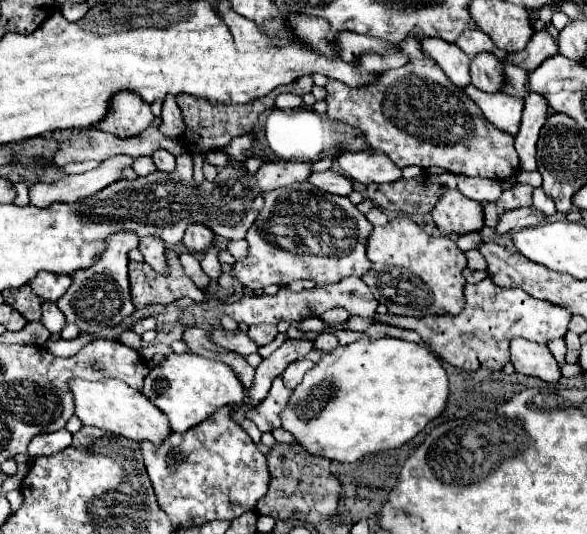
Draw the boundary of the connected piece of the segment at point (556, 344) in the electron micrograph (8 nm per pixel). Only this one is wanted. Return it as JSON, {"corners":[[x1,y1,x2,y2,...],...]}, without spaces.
{"corners":[[554,339,548,343,548,349,552,351,552,355,556,357,558,365,562,367,566,361,564,361,564,355,566,355,566,345,564,345,564,339]]}

